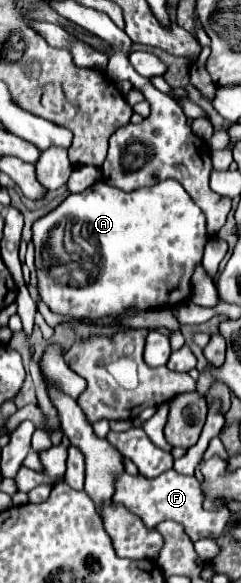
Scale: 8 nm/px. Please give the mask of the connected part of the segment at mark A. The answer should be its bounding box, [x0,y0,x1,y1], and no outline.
[32,181,208,321]

